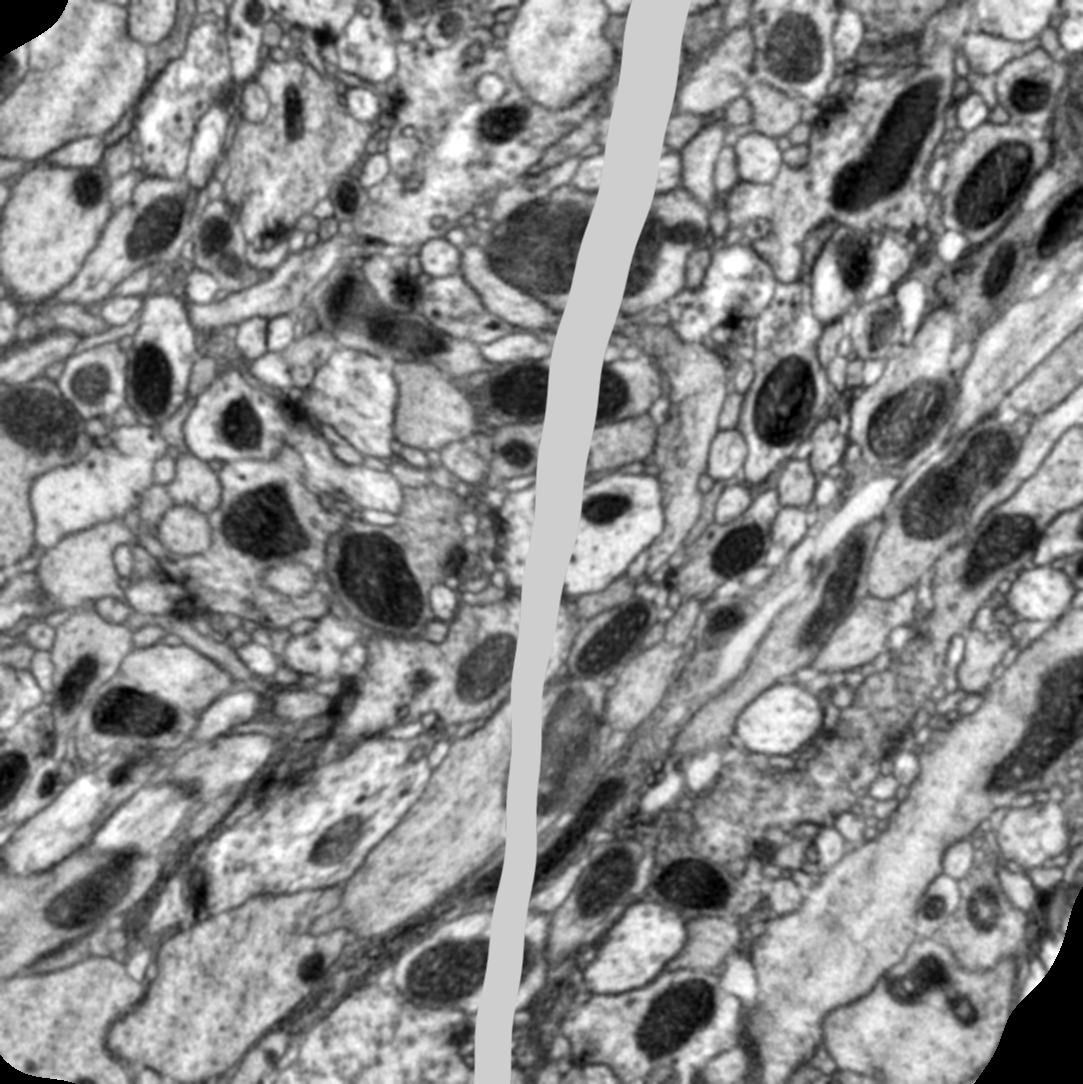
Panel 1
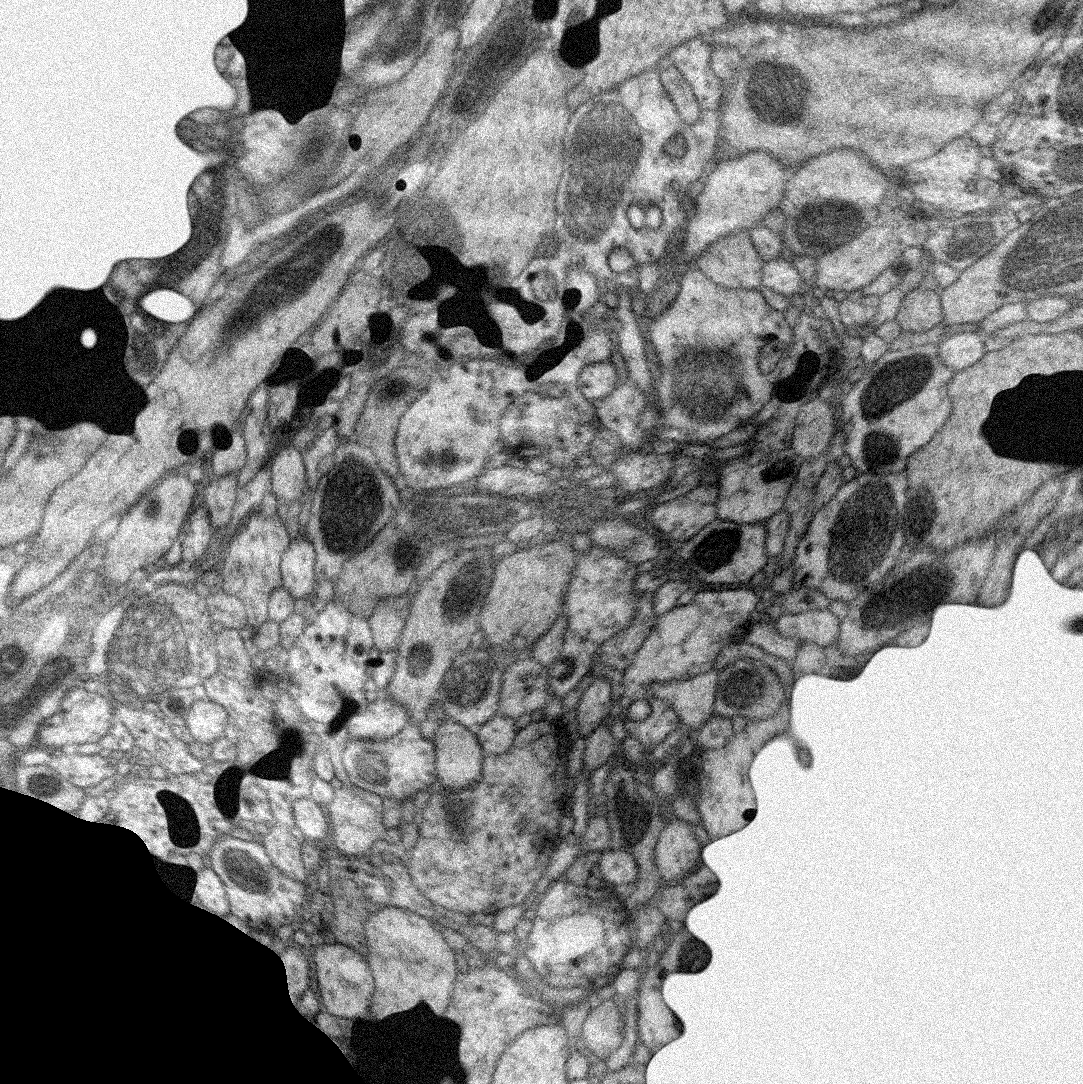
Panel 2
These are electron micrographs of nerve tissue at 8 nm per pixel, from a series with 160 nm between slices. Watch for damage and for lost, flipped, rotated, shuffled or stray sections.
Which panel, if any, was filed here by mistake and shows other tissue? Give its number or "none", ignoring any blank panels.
none

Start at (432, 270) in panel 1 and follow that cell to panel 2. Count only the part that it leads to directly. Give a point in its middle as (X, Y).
(496, 736)

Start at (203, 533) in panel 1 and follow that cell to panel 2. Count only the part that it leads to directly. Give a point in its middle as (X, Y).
(813, 433)

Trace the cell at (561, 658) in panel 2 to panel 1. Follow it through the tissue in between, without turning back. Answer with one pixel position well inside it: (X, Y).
(350, 399)

